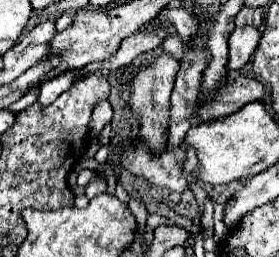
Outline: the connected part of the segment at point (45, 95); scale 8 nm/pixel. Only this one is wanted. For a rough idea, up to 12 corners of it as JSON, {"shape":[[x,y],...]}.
{"shape":[[78,70],[40,84],[40,104],[50,104],[76,82]]}

